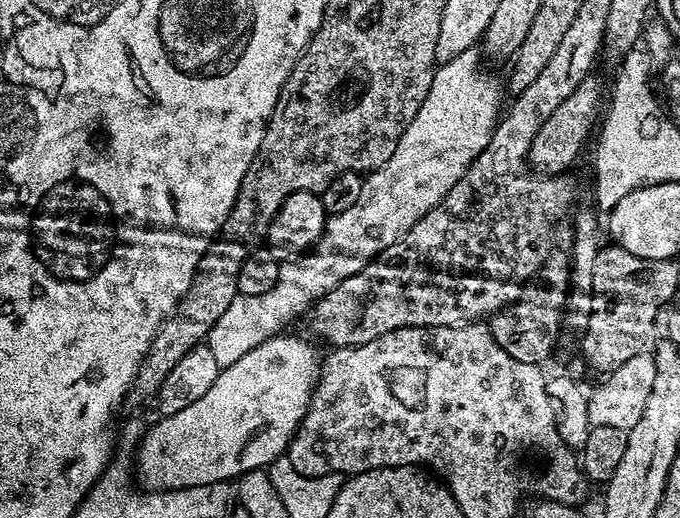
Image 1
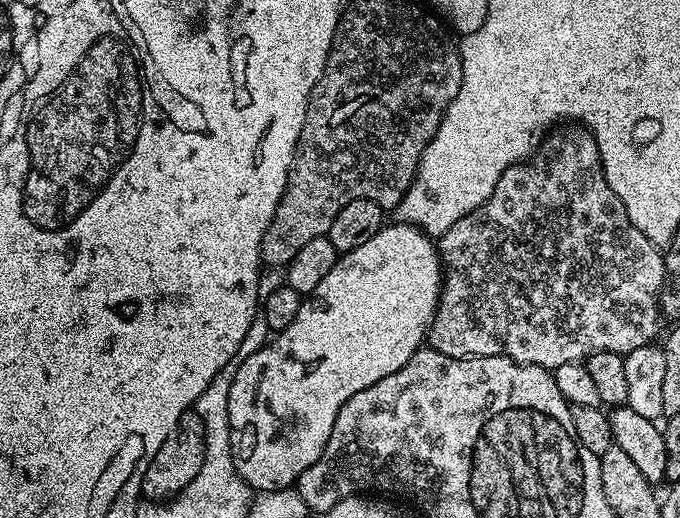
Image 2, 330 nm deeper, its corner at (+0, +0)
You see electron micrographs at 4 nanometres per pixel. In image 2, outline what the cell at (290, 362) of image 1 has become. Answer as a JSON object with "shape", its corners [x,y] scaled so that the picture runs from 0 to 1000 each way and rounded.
{"shape":[[[566,431],[565,438],[556,444],[556,452],[550,452],[550,459],[544,459],[544,467],[526,475],[526,483],[504,488],[496,500],[491,521],[485,521],[485,529],[479,529],[479,537],[474,537],[474,544],[468,544],[468,552],[460,564],[451,566],[443,577],[438,608],[432,614],[432,622],[426,622],[426,629],[421,629],[421,637],[404,643],[388,670],[379,674],[374,683],[368,683],[368,691],[356,695],[350,707],[350,722],[344,722],[344,737],[338,745],[334,822],[338,830],[344,900],[366,942],[384,952],[431,940],[437,923],[444,915],[444,907],[450,907],[456,900],[462,900],[462,892],[468,892],[474,869],[479,869],[479,853],[485,853],[485,830],[491,830],[491,807],[497,807],[497,792],[503,792],[507,776],[521,768],[521,761],[526,761],[526,753],[538,753],[538,745],[550,745],[550,737],[562,737],[562,730],[568,730],[568,722],[579,722],[579,714],[591,714],[591,707],[597,707],[597,699],[603,699],[606,685],[618,678],[647,581],[649,554],[650,504],[643,473],[638,469],[637,458],[629,456],[621,442],[612,440],[606,432]]]}

